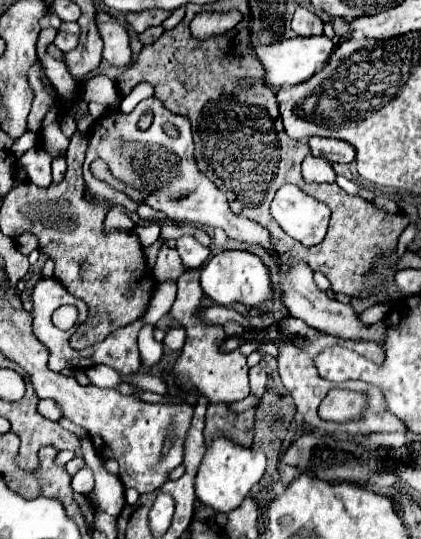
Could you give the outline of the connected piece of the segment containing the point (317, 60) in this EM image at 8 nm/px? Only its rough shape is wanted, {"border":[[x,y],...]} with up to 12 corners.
{"border":[[324,35],[260,45],[270,87],[298,85],[326,65]]}

